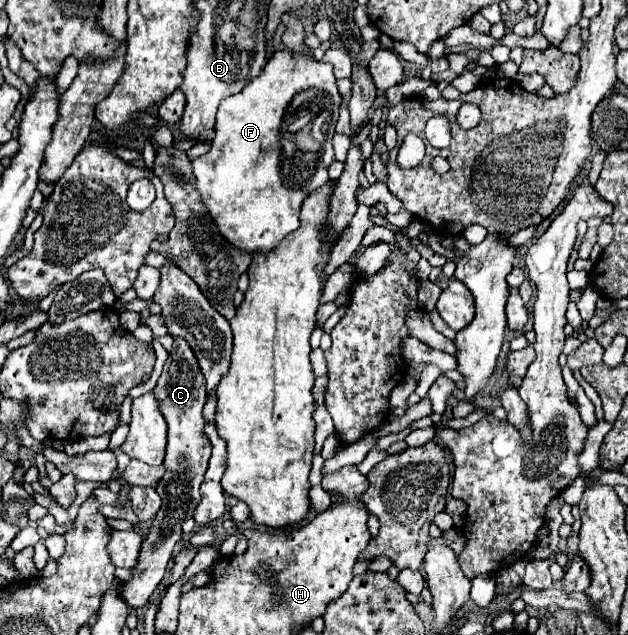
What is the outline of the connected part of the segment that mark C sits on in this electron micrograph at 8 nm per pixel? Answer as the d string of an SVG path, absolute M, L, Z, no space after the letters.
M184 338L174 340L174 348L170 356L172 356L170 370L162 372L154 390L160 412L164 414L164 420L168 424L168 446L166 446L166 458L164 458L166 472L156 486L156 492L162 498L162 508L152 520L150 532L142 542L140 558L136 566L132 568L134 574L128 580L118 582L124 602L136 610L144 608L150 602L154 590L164 578L166 564L172 558L176 544L180 542L182 524L194 516L194 508L200 502L200 484L204 480L208 458L210 458L210 440L204 434L204 416L202 416L202 408L206 404L204 376L200 372L200 366L196 362L192 348L188 346Z

